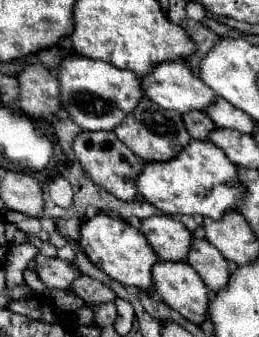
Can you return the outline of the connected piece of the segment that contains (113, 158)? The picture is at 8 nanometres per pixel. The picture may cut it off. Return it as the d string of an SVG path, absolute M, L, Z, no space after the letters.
M81 132L75 138L73 150L95 184L99 184L101 188L105 188L107 192L111 192L113 196L117 196L119 200L125 200L125 202L135 202L141 198L139 192L135 192L135 176L139 174L139 170L143 170L145 160L135 156L135 152L131 152L115 136L115 132Z

